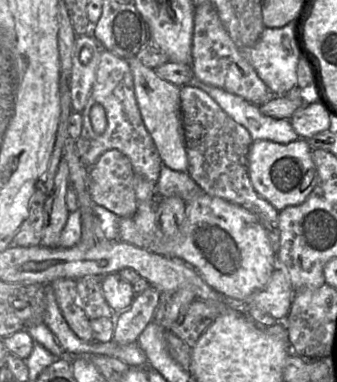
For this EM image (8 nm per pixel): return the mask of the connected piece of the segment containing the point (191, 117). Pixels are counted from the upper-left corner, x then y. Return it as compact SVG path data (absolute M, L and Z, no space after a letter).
M188 84L181 86L180 101L188 174L208 195L222 198L253 213L266 230L272 250L277 254L280 244L279 211L261 197L251 184L248 153L253 140L250 133L197 87Z

